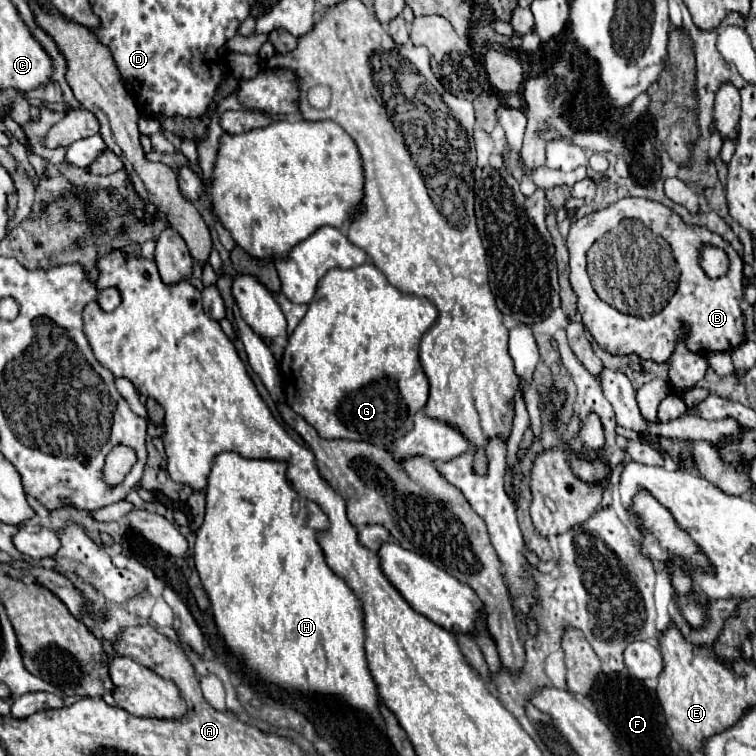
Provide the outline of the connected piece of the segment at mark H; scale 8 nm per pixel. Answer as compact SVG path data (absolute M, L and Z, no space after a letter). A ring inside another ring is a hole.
M218 453L214 457L214 465L212 471L208 475L208 487L206 487L206 517L204 523L200 525L200 529L196 531L196 545L194 545L194 561L196 561L196 569L200 573L200 579L204 583L204 589L210 597L212 603L212 613L218 625L218 631L222 633L224 641L228 643L228 647L250 667L252 673L258 673L264 681L276 683L292 693L330 693L330 695L338 695L340 699L344 699L348 705L364 711L364 713L372 713L378 703L380 697L376 693L376 685L374 679L368 671L366 665L366 657L364 657L364 627L362 627L362 609L360 609L360 601L356 601L356 595L348 589L348 585L344 581L340 581L340 577L336 577L336 573L332 573L332 569L326 563L324 551L318 543L318 535L322 533L322 529L328 529L328 517L322 511L322 507L314 501L306 501L304 497L300 497L294 487L288 483L288 463L286 461L276 461L276 459L246 459L238 453ZM294 501L298 501L298 513L292 511Z

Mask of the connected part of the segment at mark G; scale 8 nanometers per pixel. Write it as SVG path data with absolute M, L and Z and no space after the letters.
M364 263L364 265L358 265L354 269L330 269L318 281L318 289L316 289L312 303L308 305L308 313L304 315L300 325L294 329L294 333L288 337L288 345L286 345L282 361L280 361L280 371L284 377L284 391L286 391L286 403L296 413L300 413L324 439L354 439L354 441L370 441L374 445L388 447L390 443L404 437L412 429L414 415L426 407L430 385L428 385L428 379L426 379L422 363L420 363L420 339L434 325L436 317L438 317L436 307L428 299L402 295L394 285L390 285L390 281L384 277L384 273L380 273L380 269L376 269L376 265L372 265L372 263Z

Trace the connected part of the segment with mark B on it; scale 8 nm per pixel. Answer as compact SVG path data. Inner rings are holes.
M624 197L624 199L608 205L606 209L600 209L590 215L584 215L582 219L576 219L570 225L566 247L570 251L570 283L572 283L574 293L578 295L578 313L582 315L584 327L590 331L590 335L596 339L596 343L606 353L638 355L640 359L648 359L654 363L666 363L680 333L686 335L688 349L692 349L692 353L700 353L700 355L710 355L710 353L718 353L718 351L732 353L732 349L736 349L738 345L742 345L746 341L746 317L742 311L744 261L732 249L732 245L728 241L724 241L718 233L714 233L706 227L700 227L700 225L686 223L676 211L668 209L666 205L652 201L652 199L644 199L644 197ZM706 243L724 249L730 259L728 273L724 277L718 277L716 285L704 273L704 269L700 265L700 249Z

